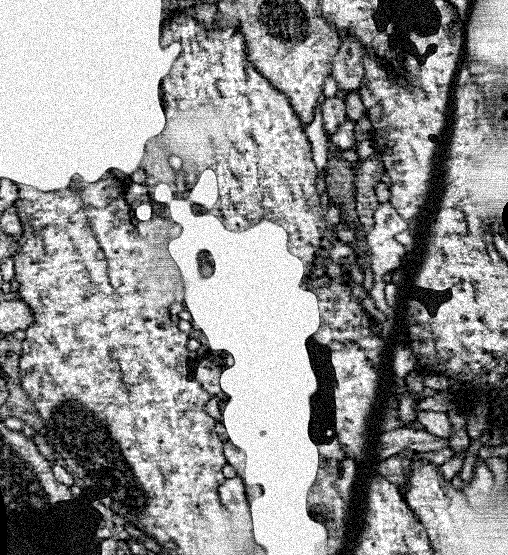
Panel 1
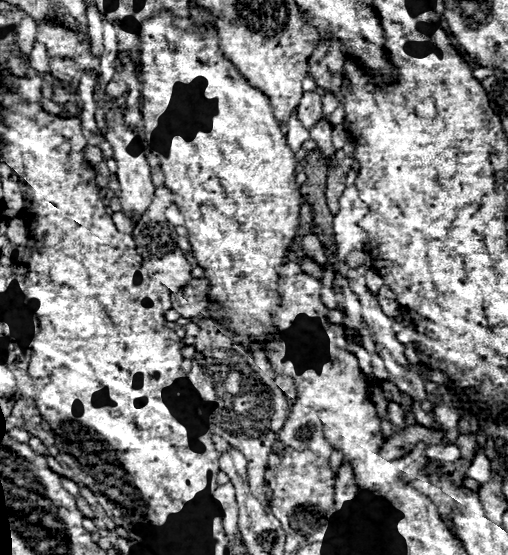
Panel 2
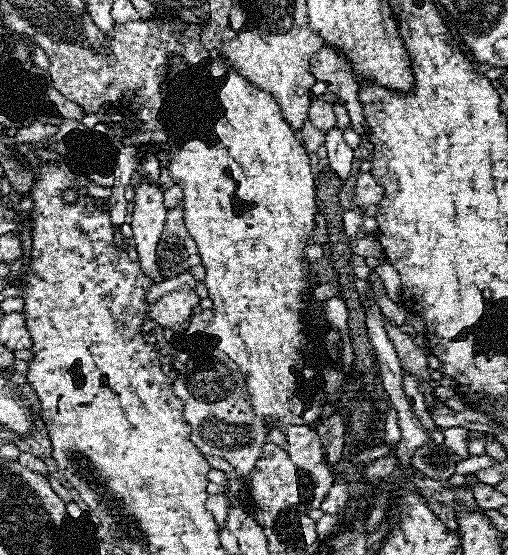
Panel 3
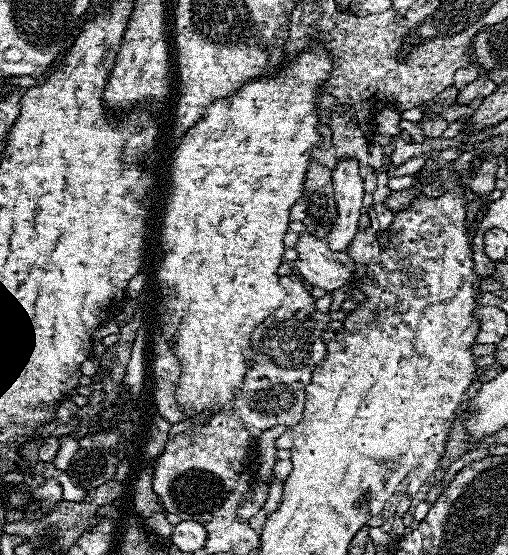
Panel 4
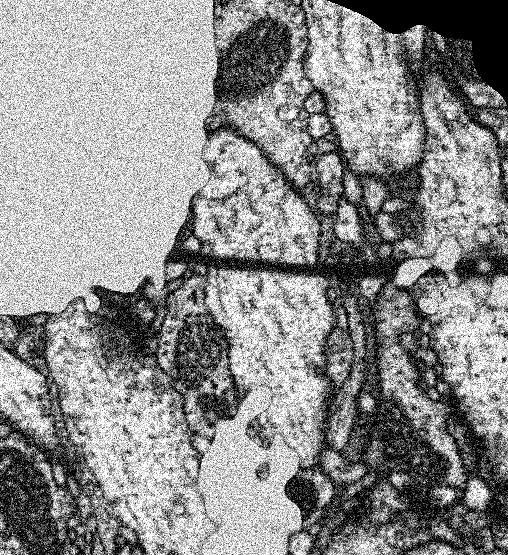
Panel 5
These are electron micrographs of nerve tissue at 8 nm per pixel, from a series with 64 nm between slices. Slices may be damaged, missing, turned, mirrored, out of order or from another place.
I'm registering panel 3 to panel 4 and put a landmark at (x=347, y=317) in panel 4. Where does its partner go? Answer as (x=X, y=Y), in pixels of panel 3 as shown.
(x=148, y=351)

